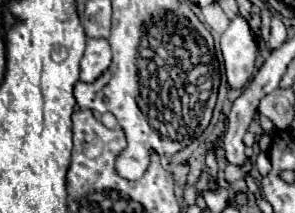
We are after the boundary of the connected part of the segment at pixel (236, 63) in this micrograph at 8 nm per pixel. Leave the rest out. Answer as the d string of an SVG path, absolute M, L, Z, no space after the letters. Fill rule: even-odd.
M238 16L230 22L228 30L222 34L220 40L222 56L224 56L224 68L228 86L232 90L244 88L252 76L254 76L254 62L256 62L256 44L250 34L246 18Z

